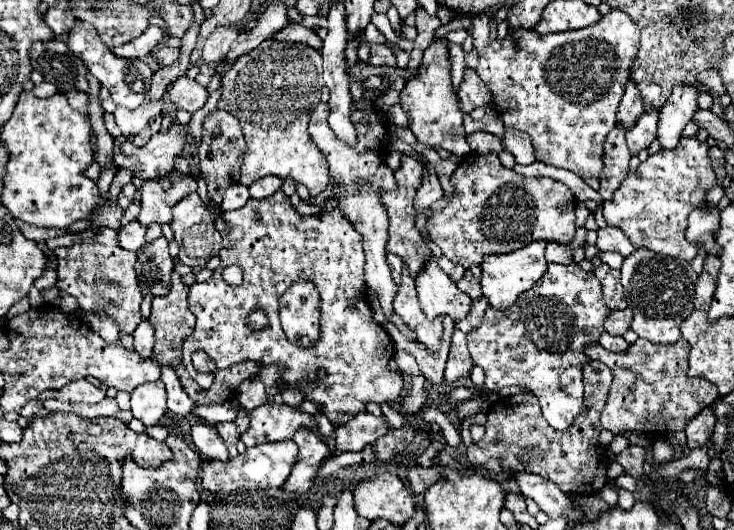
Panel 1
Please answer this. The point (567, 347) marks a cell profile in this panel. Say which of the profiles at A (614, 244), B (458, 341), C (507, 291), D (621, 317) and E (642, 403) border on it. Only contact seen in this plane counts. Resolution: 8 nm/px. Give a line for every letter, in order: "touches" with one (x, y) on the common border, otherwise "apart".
A: apart
B: touches (468, 350)
C: touches (521, 294)
D: touches (604, 321)
E: touches (585, 347)

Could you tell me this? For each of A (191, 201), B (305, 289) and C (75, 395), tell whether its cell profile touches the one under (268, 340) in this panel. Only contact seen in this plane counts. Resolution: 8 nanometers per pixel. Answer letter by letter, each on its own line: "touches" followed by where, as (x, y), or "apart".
A: touches (218, 232)
B: touches (319, 313)
C: apart

